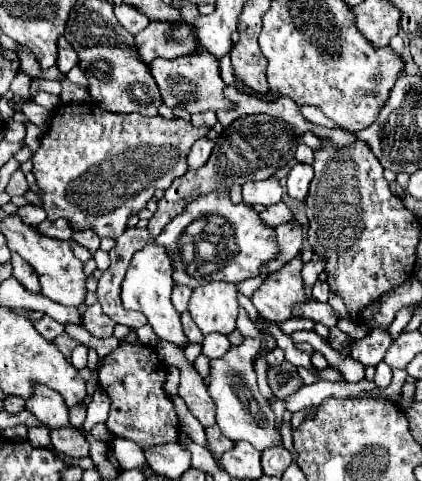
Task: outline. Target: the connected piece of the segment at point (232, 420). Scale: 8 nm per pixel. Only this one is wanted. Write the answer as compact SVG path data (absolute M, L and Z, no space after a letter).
M245 337L239 347L231 347L223 357L211 359L209 395L215 403L215 421L221 433L231 441L247 441L255 449L263 451L271 445L281 443L281 435L275 431L275 415L271 405L261 397L257 389L257 375L253 359L261 349L261 339Z

